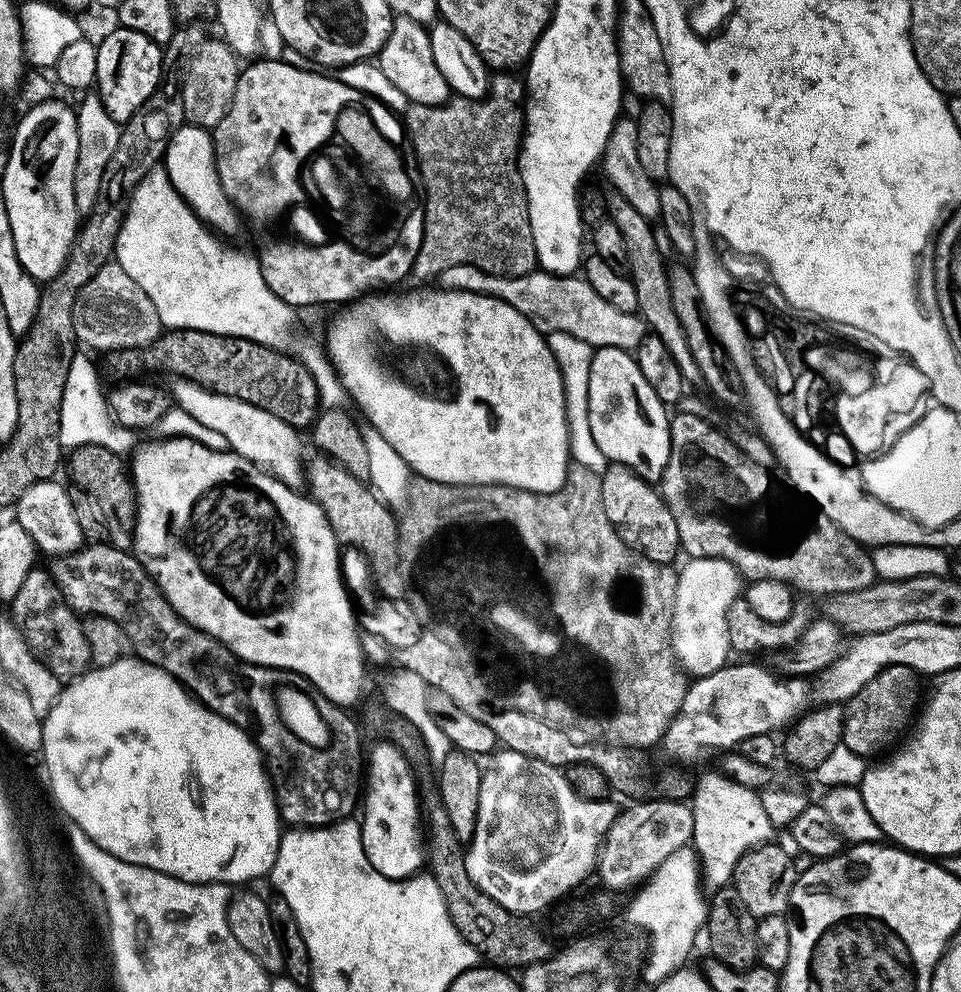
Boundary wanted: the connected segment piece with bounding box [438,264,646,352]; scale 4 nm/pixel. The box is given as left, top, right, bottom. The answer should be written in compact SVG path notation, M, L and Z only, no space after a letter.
M469 264L450 266L450 270L439 273L441 288L457 288L463 292L481 292L510 302L542 333L565 332L582 338L582 342L598 348L621 348L623 352L635 350L646 336L646 325L636 312L623 312L610 306L594 291L588 281L579 275L556 275L543 270L527 272L525 276L495 276Z

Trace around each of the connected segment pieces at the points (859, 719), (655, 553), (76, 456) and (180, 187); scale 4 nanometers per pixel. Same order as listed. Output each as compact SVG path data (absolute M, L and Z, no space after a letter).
M901 664L890 666L871 678L862 690L850 697L843 705L844 735L842 744L861 758L876 755L879 757L881 755L879 752L883 748L891 749L909 731L910 725L917 715L918 705L921 703L920 680L922 681L921 673L915 672L910 666Z
M609 463L600 473L600 485L602 510L606 510L606 518L610 518L626 546L641 552L655 564L675 565L676 555L681 555L682 552L678 538L678 522L674 522L674 514L670 514L670 506L659 491L649 481L634 474L634 470L613 463Z
M82 445L71 449L66 460L66 472L75 487L92 500L101 520L108 524L110 543L116 548L131 549L136 534L136 488L132 485L130 468L122 461L121 453L100 445Z
M185 124L176 131L169 145L166 171L172 184L180 192L180 196L207 226L223 235L235 230L238 224L236 218L238 210L221 186L216 156L213 154L211 133L207 129Z

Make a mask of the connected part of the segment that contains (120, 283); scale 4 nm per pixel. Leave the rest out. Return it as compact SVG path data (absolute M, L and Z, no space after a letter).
M109 262L82 286L82 294L74 302L74 334L85 349L97 348L100 354L144 348L162 335L162 313L154 310L146 290L120 264Z

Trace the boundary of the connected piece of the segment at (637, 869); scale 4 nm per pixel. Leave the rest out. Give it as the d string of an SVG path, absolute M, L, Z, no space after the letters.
M652 798L650 802L634 805L626 812L621 811L610 830L604 837L597 856L597 877L600 876L601 884L607 891L619 892L630 886L635 887L643 883L654 873L655 869L664 862L672 852L691 843L693 834L693 812L689 805L677 804L675 801Z

